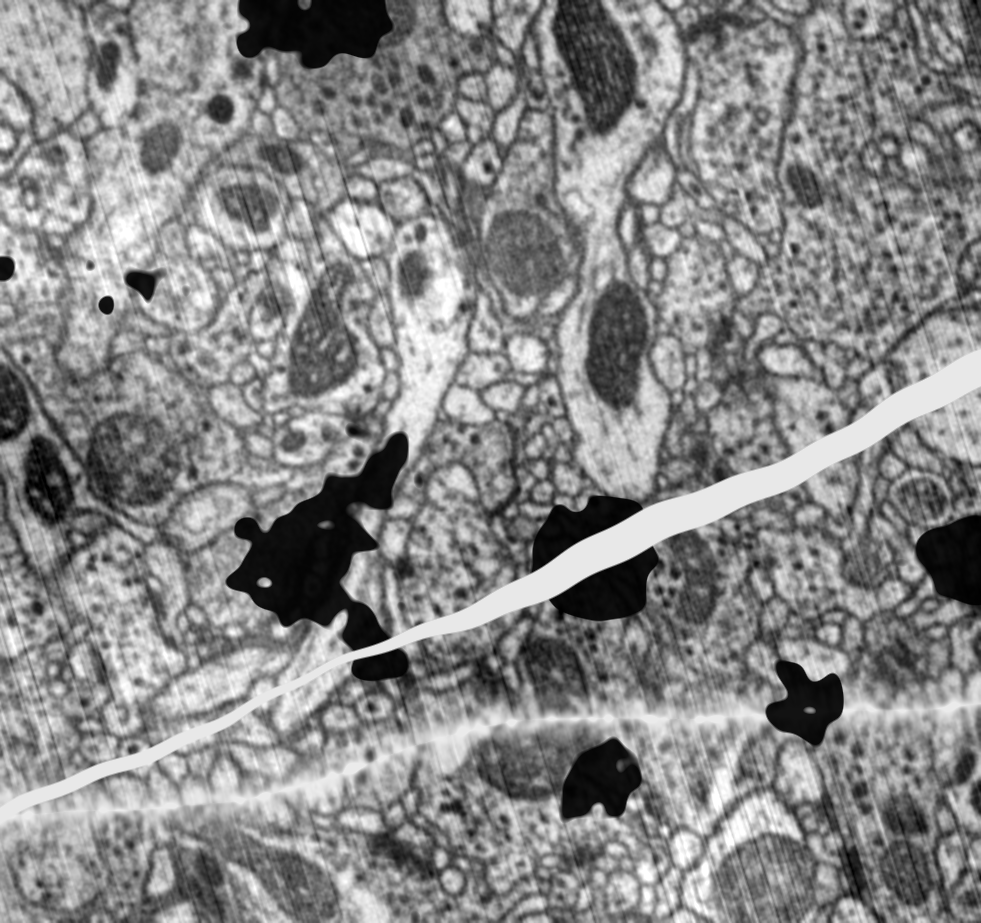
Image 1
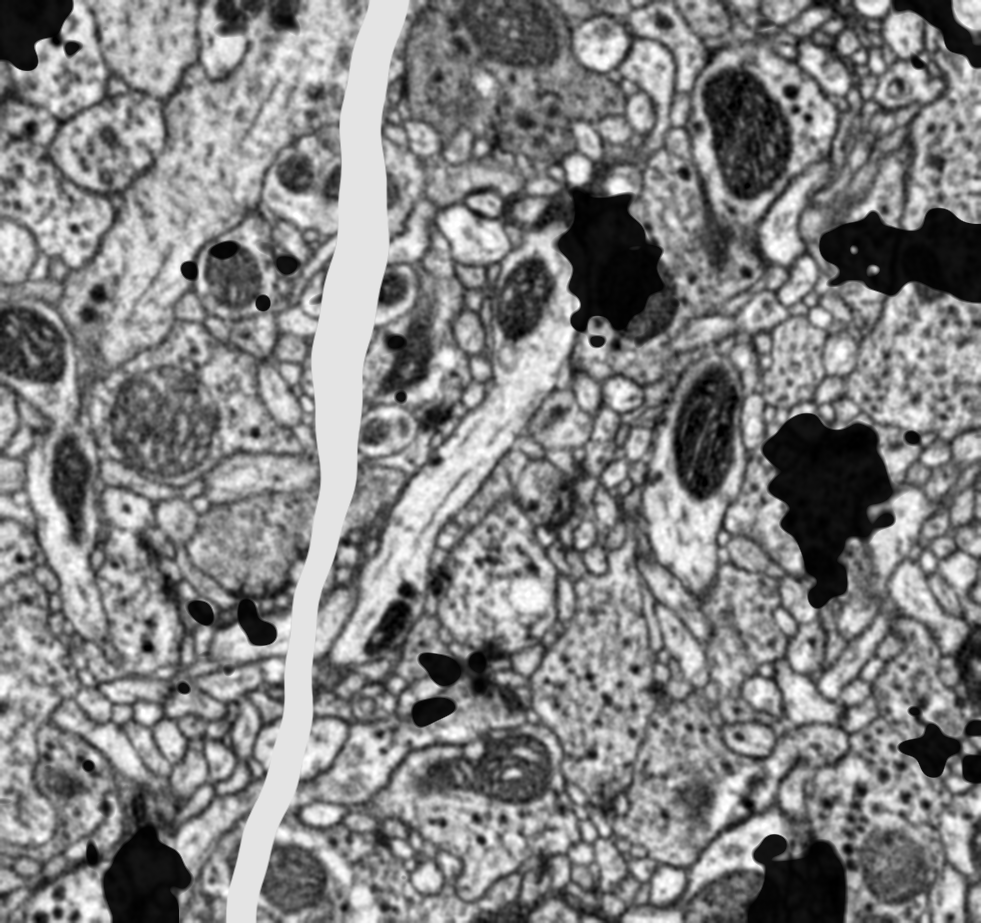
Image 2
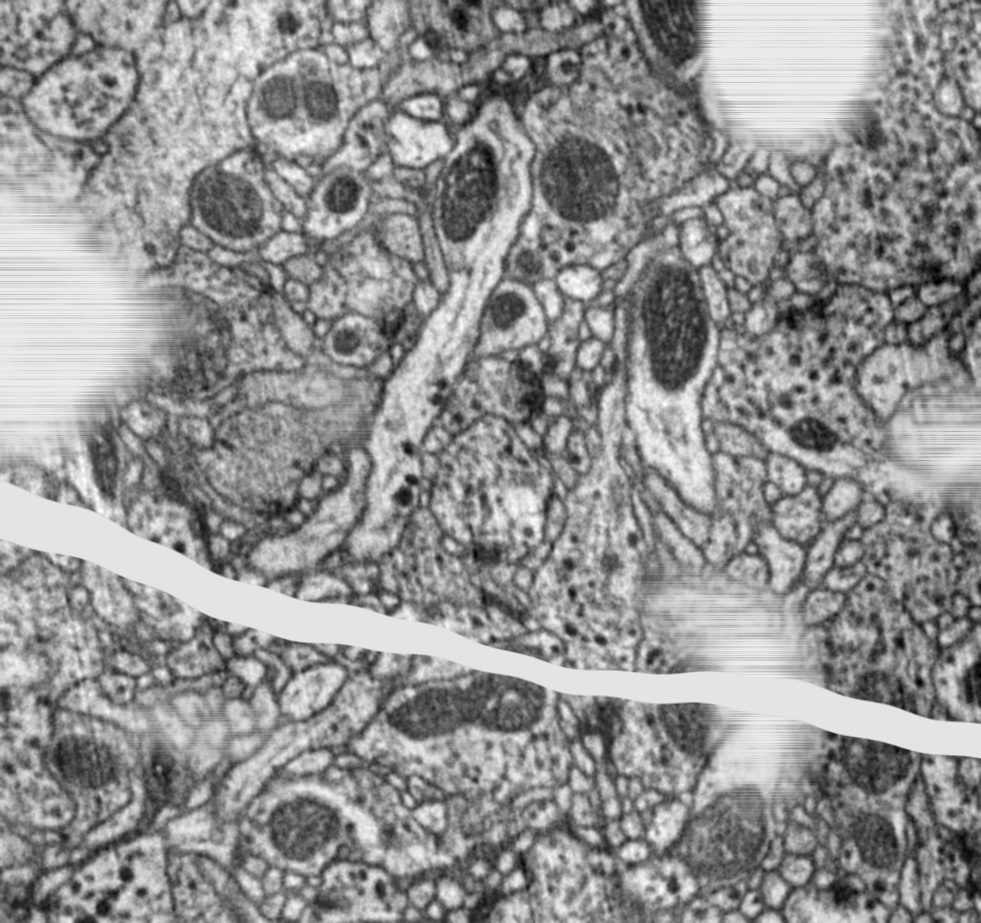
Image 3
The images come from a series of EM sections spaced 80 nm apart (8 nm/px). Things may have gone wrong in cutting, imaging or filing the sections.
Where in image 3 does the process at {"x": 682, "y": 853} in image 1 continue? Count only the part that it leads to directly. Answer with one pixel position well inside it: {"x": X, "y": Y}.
{"x": 666, "y": 830}

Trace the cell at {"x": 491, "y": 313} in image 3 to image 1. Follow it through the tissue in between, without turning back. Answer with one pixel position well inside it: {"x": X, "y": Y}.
{"x": 504, "y": 396}

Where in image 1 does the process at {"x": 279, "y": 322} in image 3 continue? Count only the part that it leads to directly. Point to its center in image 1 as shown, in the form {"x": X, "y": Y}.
{"x": 228, "y": 399}

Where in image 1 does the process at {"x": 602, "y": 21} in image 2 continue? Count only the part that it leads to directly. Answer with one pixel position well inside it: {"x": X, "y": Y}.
{"x": 470, "y": 8}

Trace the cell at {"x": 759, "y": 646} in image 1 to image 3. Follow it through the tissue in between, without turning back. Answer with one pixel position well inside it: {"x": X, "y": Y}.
{"x": 751, "y": 571}

